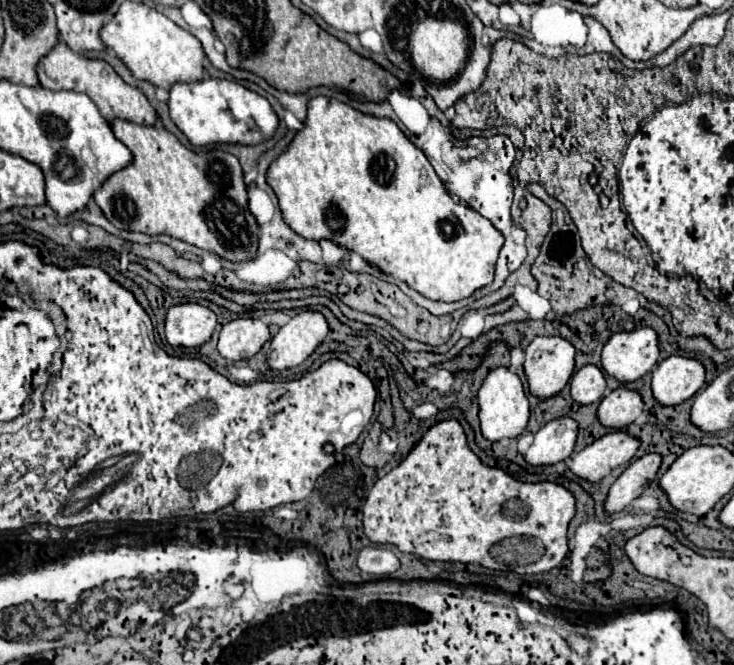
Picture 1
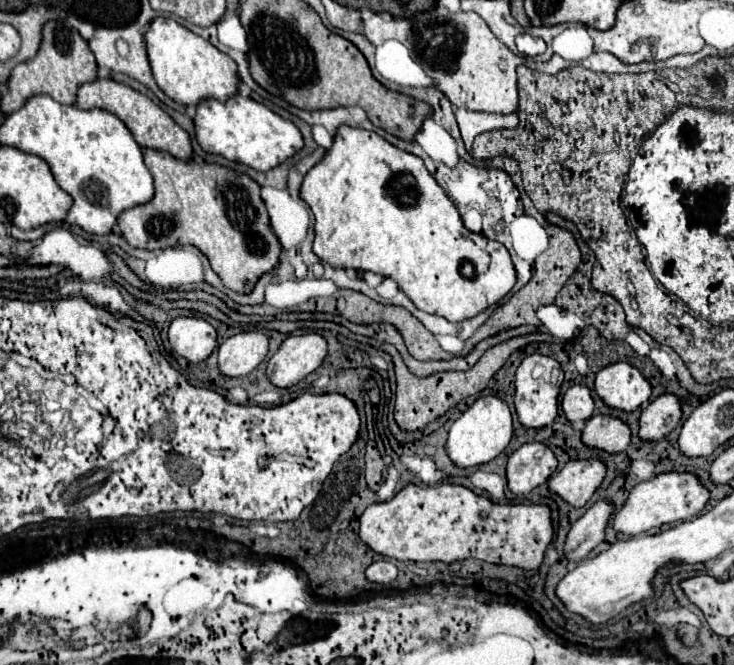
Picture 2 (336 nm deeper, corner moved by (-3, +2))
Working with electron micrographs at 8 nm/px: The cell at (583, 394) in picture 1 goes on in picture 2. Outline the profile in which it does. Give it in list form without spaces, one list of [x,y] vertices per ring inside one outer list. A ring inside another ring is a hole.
[[[575,384],[575,386],[571,386],[565,392],[561,406],[563,406],[563,412],[565,412],[565,416],[567,416],[569,422],[591,418],[593,410],[595,410],[591,388],[587,384]]]

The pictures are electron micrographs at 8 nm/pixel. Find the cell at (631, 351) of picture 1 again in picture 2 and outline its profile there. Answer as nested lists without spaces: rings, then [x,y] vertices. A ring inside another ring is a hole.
[[[615,362],[597,372],[595,392],[607,406],[631,412],[649,400],[651,384],[629,362]]]

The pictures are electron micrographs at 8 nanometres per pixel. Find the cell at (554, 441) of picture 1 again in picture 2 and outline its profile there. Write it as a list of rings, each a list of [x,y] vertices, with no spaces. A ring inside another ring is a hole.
[[[529,442],[511,454],[507,464],[507,486],[513,494],[525,494],[545,484],[555,470],[557,458],[551,448],[541,442]]]

